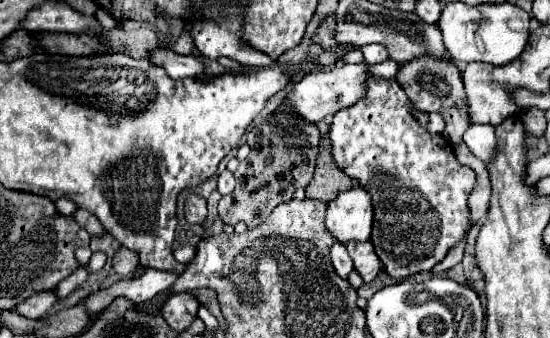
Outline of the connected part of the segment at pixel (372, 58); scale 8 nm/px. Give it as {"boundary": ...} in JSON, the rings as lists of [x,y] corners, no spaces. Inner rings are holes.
{"boundary":[[[369,44],[369,46],[363,46],[361,48],[363,56],[365,56],[365,62],[371,66],[371,64],[377,64],[377,62],[385,62],[389,58],[387,54],[387,48],[379,46],[379,44]]]}

